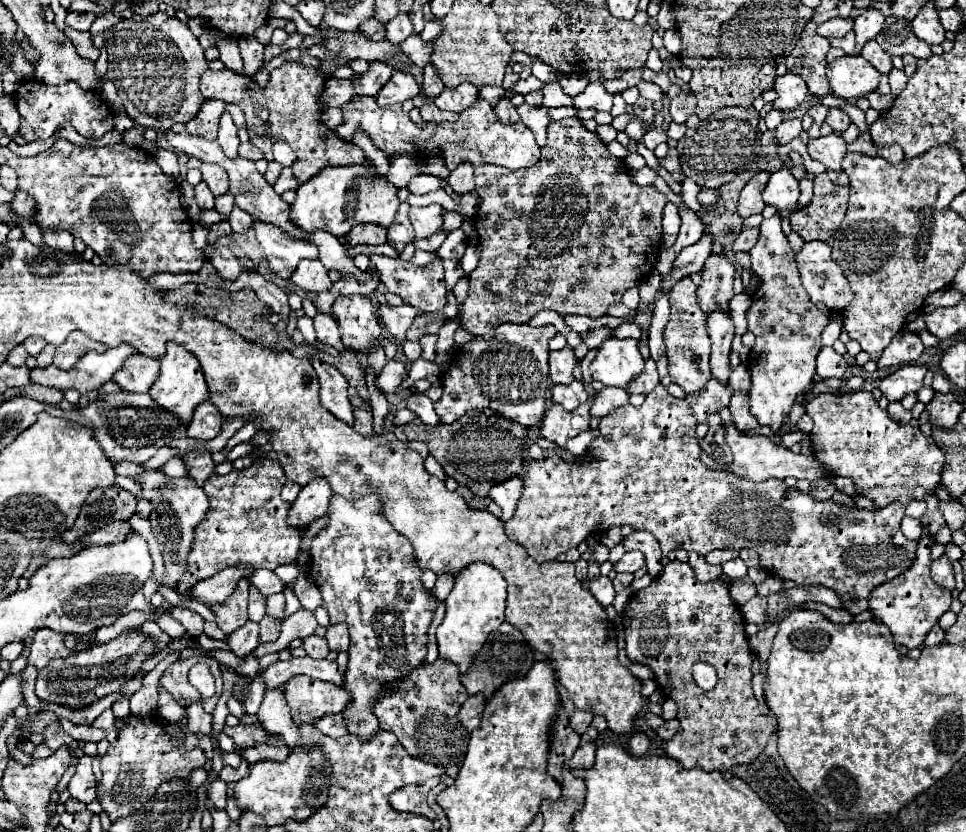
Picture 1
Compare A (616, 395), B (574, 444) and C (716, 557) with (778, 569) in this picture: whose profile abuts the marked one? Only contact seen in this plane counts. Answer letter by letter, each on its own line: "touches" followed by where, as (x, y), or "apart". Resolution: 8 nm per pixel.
A: touches (614, 409)
B: touches (591, 441)
C: touches (721, 548)

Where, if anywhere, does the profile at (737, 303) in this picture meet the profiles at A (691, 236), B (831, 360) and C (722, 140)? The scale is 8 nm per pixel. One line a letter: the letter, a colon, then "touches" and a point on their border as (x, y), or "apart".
A: apart
B: apart
C: apart

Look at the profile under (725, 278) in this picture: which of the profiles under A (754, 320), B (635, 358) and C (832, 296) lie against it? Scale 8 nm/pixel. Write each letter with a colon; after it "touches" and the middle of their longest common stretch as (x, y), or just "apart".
A: apart
B: apart
C: apart

